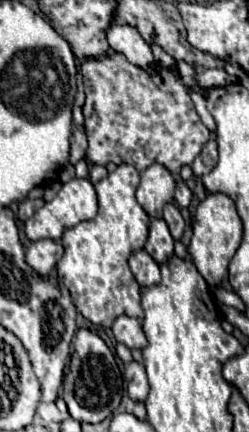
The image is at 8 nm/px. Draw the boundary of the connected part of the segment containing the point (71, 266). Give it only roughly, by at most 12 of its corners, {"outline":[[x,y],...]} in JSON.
{"outline":[[139,171],[95,185],[99,213],[63,233],[59,281],[77,311],[111,327],[143,319],[129,257],[149,215]]}

